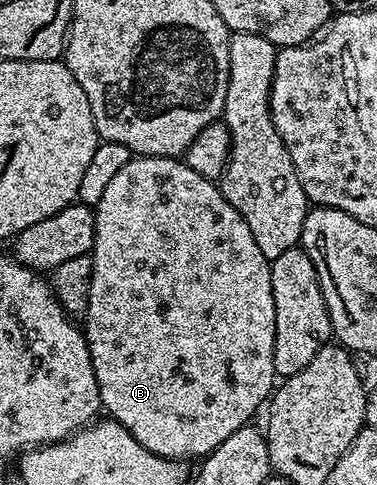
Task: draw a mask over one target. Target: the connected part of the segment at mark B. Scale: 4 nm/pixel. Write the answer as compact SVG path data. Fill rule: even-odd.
M134 155L111 178L103 198L93 208L95 238L93 239L93 269L91 270L91 294L83 317L85 341L91 354L95 378L101 395L101 407L112 419L118 420L130 434L151 454L166 456L168 460L188 461L189 456L204 458L215 451L219 442L231 438L235 430L246 427L257 412L257 407L270 399L275 388L275 294L271 286L271 261L259 250L251 226L243 222L243 214L227 202L220 187L214 181L195 174L184 159L171 156Z

